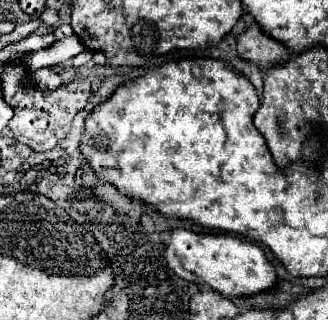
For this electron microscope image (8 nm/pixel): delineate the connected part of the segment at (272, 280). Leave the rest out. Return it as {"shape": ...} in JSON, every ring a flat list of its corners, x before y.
{"shape":[[173,229,165,247,165,259,169,269,173,269,175,275,179,275,181,279,193,283,207,283,225,297,261,293,277,283,277,273,267,261,263,249,243,237,229,233,203,235,187,229]]}

